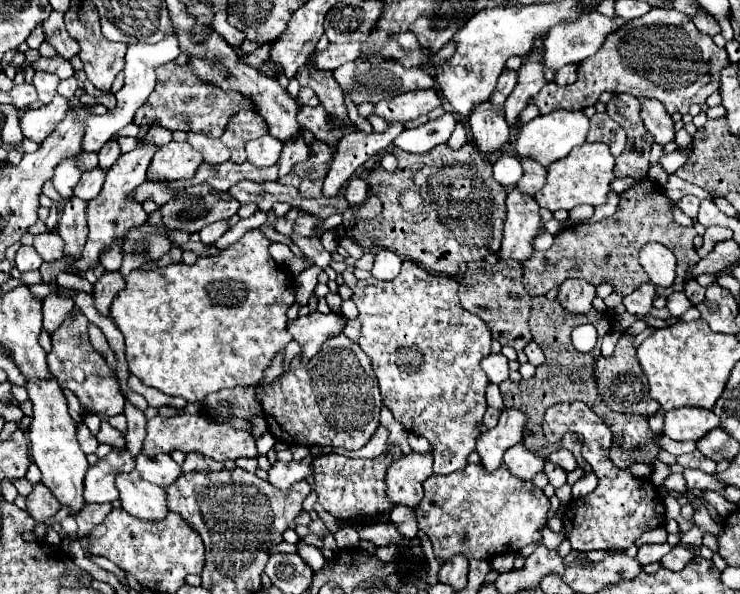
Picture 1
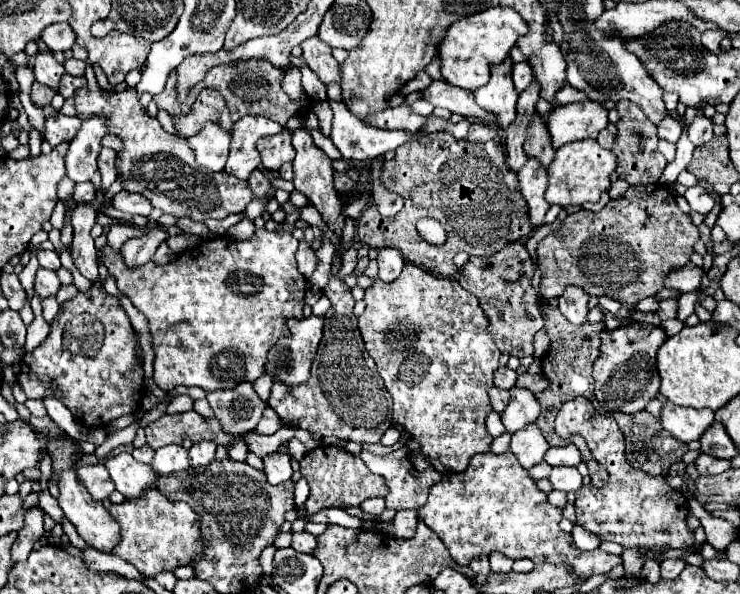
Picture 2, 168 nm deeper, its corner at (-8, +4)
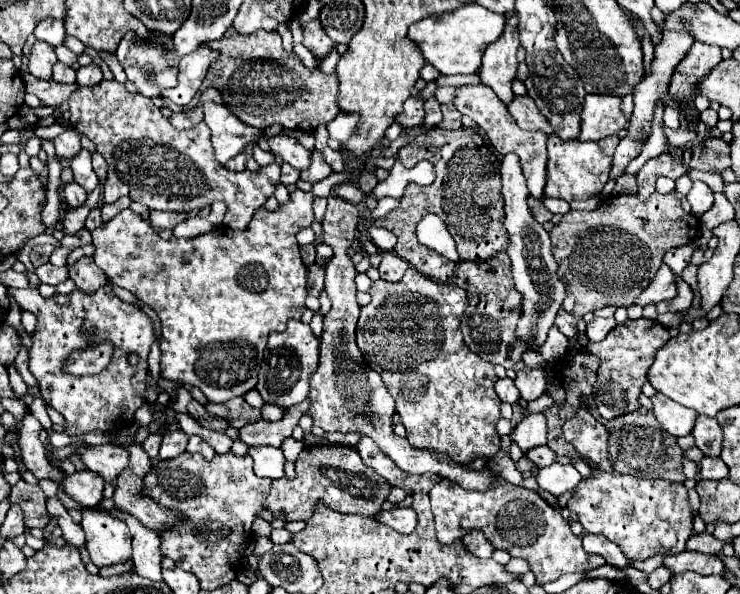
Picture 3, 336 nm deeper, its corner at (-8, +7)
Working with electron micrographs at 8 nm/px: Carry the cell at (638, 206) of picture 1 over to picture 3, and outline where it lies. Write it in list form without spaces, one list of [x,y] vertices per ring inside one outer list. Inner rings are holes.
[[[653,192],[647,202],[637,200],[635,194],[621,194],[611,196],[601,202],[601,206],[593,212],[581,212],[581,210],[569,210],[563,214],[561,222],[553,226],[551,244],[553,244],[553,258],[557,260],[557,266],[561,272],[561,280],[565,280],[567,296],[563,308],[571,312],[577,320],[583,318],[587,312],[593,312],[603,306],[625,306],[629,308],[635,304],[637,296],[647,288],[655,272],[659,270],[659,264],[671,248],[679,248],[683,244],[689,244],[695,240],[699,228],[699,218],[693,214],[685,216],[685,210],[681,202],[673,194],[659,194]]]

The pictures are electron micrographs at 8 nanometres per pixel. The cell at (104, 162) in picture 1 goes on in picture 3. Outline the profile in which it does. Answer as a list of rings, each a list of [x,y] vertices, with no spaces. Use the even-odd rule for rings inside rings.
[[[93,152],[93,170],[101,182],[107,178],[107,162],[99,152]]]

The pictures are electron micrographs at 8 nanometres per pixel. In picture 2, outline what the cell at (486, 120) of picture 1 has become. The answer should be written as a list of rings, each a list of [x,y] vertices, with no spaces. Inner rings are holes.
[[[511,57],[493,65],[489,83],[475,91],[477,103],[487,111],[497,113],[503,129],[509,127],[509,123],[513,123],[515,119],[515,103],[519,95],[511,79],[511,67],[513,67]]]

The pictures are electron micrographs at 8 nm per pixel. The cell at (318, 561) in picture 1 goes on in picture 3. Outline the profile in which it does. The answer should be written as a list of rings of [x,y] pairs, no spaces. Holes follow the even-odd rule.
[[[281,528],[281,530],[273,530],[269,538],[271,538],[273,544],[289,544],[289,542],[293,542],[293,536],[295,536],[293,532]]]

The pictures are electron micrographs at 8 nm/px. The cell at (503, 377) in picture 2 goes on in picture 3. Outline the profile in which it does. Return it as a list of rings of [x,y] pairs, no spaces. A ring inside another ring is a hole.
[[[501,378],[501,380],[497,380],[495,392],[497,392],[497,396],[499,396],[503,402],[509,402],[509,404],[513,404],[513,402],[519,400],[519,392],[517,392],[517,388],[515,388],[515,384],[513,384],[511,378]]]

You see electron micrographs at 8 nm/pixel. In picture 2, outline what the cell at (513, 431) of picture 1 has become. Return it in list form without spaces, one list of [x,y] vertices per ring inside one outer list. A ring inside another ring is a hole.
[[[513,387],[509,393],[511,393],[511,399],[509,399],[509,405],[507,405],[505,413],[501,415],[501,419],[503,419],[505,431],[515,433],[525,425],[535,423],[541,413],[541,407],[529,389]]]

